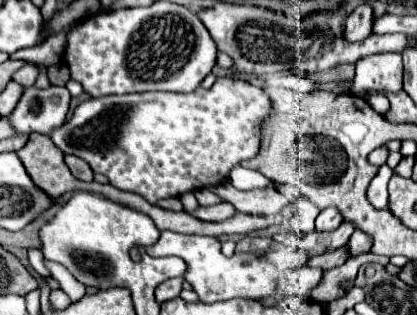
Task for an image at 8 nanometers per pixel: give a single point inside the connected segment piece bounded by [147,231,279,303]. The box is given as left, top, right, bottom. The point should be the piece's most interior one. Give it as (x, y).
(214, 277)

